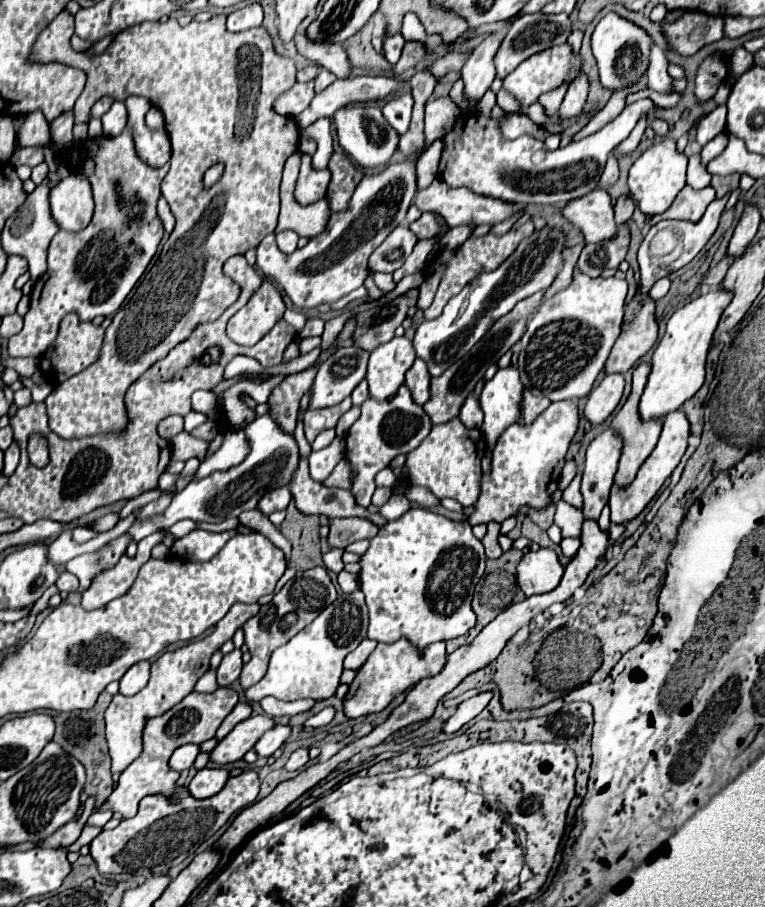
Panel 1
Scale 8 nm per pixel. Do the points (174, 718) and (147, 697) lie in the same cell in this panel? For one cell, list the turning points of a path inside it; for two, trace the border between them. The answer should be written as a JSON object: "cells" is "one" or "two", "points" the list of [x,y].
{"cells":"two","points":[[122,773],[142,753],[142,732],[146,720],[165,714],[194,690]]}

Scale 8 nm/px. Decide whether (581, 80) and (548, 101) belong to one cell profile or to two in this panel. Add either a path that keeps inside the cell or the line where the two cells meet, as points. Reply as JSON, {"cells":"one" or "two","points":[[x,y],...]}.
{"cells":"two","points":[[558,113],[558,110],[562,105],[564,96],[568,91],[570,80]]}

